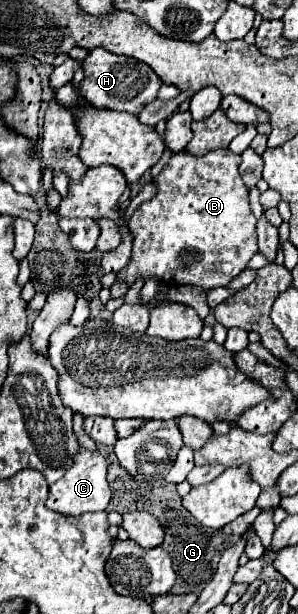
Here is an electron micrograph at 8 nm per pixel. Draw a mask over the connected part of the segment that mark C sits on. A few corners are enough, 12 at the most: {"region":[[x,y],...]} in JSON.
{"region":[[80,449],[46,507],[104,511],[112,495],[98,451]]}

